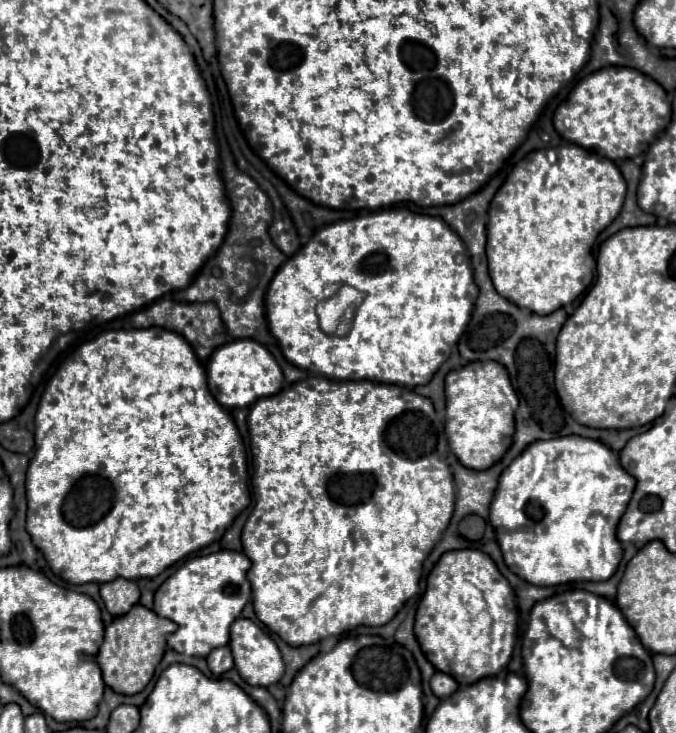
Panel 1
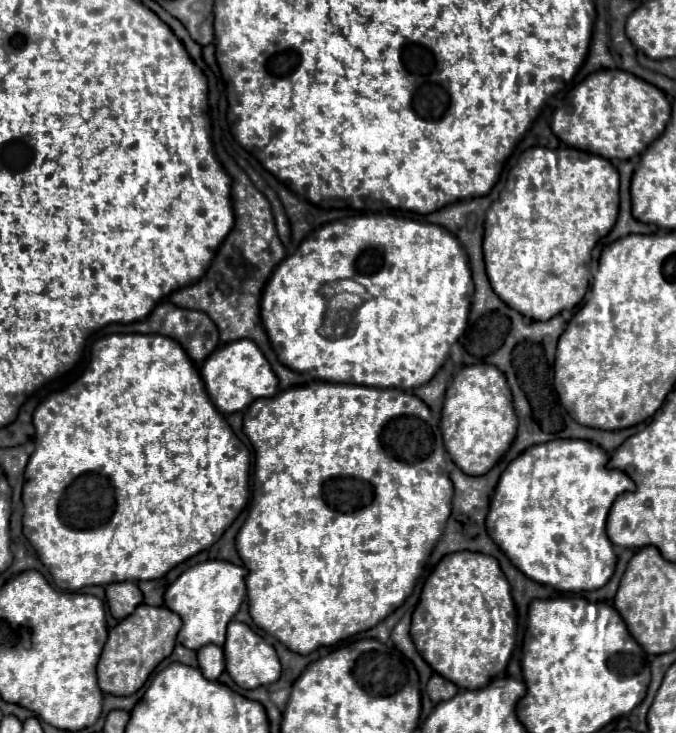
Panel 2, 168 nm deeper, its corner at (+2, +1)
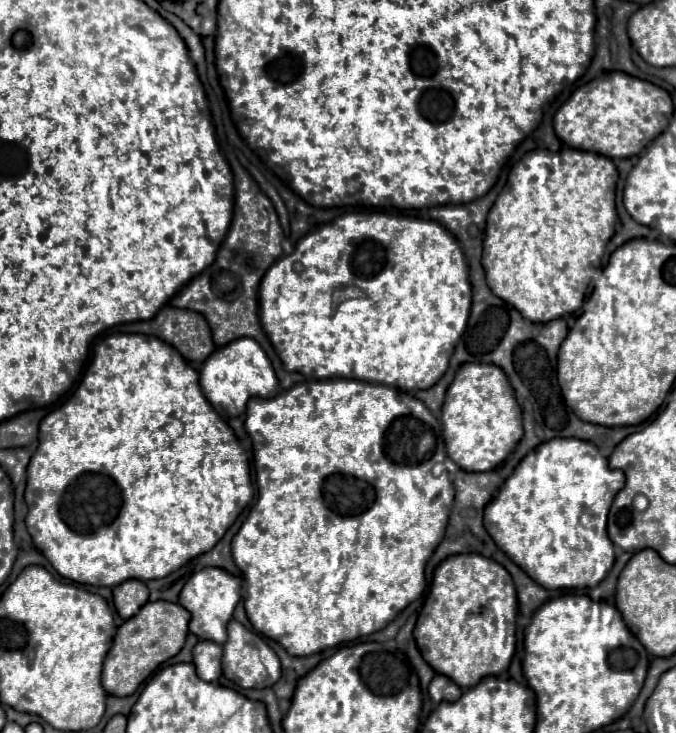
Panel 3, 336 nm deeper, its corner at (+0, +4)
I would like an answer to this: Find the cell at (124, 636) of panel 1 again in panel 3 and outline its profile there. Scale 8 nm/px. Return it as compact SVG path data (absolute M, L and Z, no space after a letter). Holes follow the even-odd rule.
M169 601L145 603L141 611L127 619L113 639L113 645L103 663L103 687L109 695L127 697L137 691L137 687L167 659L175 657L187 637L187 623L191 615L185 607Z

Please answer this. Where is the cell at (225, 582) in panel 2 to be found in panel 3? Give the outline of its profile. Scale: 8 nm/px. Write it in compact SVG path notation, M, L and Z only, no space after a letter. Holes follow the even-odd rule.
M205 567L193 573L179 593L179 603L191 613L189 633L203 641L225 643L227 641L227 623L233 617L233 609L241 599L241 577L227 573L221 567Z

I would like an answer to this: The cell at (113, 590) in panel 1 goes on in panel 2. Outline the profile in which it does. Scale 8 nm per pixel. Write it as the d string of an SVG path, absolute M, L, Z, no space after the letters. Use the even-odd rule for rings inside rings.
M115 582L109 584L105 592L109 610L117 620L127 618L143 602L143 594L135 582Z

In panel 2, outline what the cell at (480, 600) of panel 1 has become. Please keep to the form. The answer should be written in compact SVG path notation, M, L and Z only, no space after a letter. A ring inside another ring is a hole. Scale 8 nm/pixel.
M479 552L447 554L423 586L411 638L425 662L443 678L467 690L487 686L507 668L515 648L515 604L499 562Z

